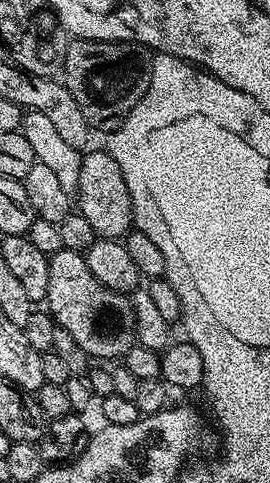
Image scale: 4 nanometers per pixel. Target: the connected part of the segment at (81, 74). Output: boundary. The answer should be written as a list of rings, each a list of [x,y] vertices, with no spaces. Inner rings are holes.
[[[73,39],[65,47],[63,84],[69,88],[83,119],[87,119],[90,130],[118,129],[131,115],[131,107],[143,99],[151,83],[153,57],[150,50],[131,41],[92,41]]]

